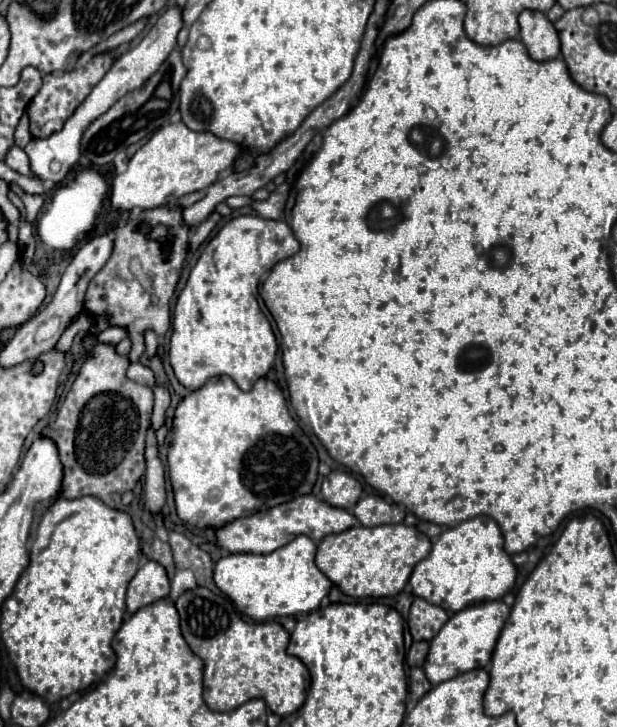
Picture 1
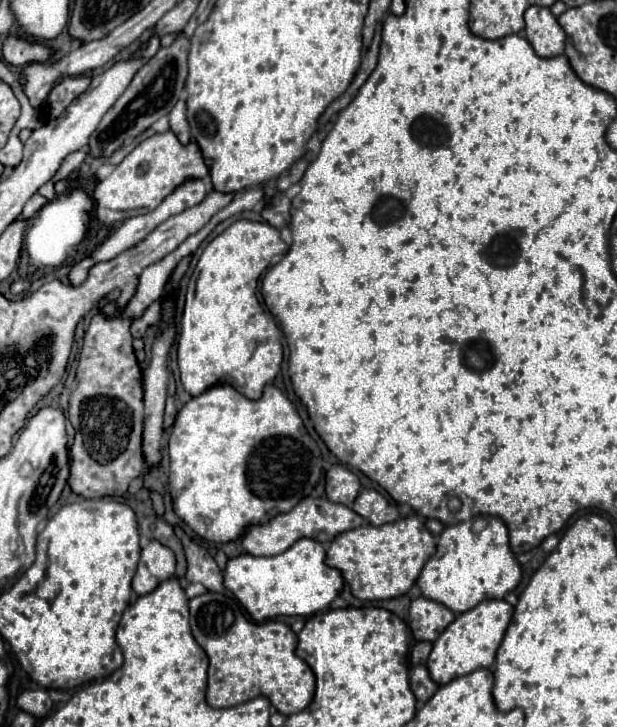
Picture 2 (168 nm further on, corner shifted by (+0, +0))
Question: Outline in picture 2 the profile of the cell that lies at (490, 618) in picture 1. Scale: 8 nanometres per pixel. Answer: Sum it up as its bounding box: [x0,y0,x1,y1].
[426,599,514,685]

